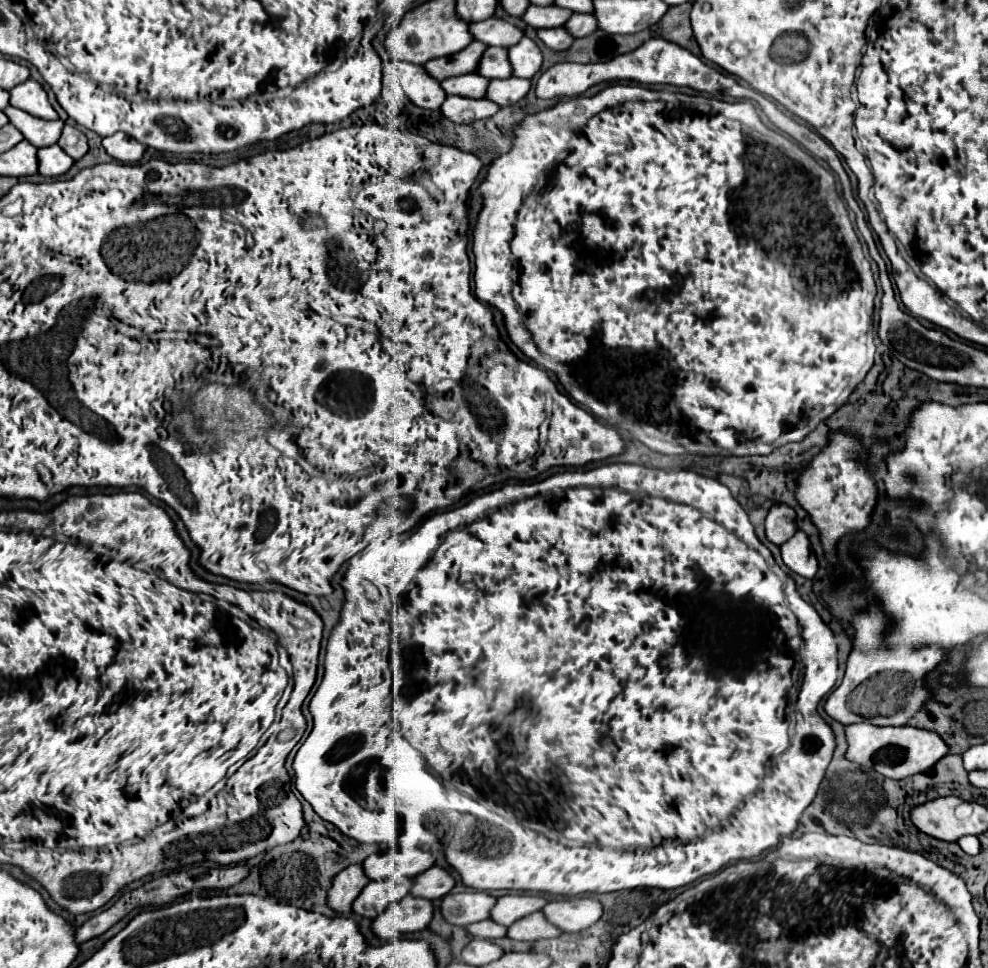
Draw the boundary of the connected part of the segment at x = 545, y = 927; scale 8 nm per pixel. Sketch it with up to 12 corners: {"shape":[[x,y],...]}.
{"shape":[[533,912],[507,928],[511,940],[555,938],[541,912]]}

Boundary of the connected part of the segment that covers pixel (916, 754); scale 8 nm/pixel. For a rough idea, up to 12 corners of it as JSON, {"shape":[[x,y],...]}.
{"shape":[[911,726],[845,728],[847,760],[893,780],[949,752]]}

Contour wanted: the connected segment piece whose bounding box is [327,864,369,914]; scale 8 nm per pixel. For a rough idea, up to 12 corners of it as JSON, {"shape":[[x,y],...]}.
{"shape":[[359,864],[339,872],[329,888],[329,908],[351,914],[367,882]]}

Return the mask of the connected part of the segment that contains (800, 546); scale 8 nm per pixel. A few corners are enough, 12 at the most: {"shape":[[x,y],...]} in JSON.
{"shape":[[801,530],[781,546],[785,566],[815,576],[817,558]]}

